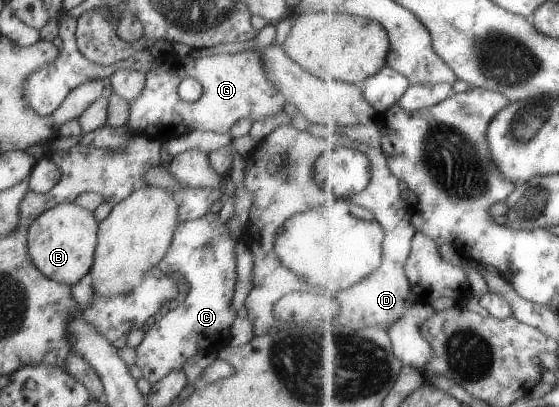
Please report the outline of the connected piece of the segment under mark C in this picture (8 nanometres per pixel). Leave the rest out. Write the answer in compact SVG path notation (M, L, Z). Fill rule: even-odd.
M210 211L201 219L178 223L171 245L158 266L168 276L177 271L183 274L189 290L183 303L169 310L164 317L157 316L144 328L144 337L136 347L137 367L141 367L143 377L151 384L171 371L181 370L185 361L197 353L211 355L230 345L231 324L237 315L231 305L237 283L237 243L218 213Z

